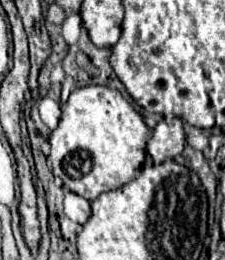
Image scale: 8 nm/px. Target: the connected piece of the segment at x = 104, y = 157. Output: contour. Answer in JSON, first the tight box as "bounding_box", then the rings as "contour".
{"bounding_box":[51,85,151,201],"contour":[[[87,85],[75,89],[63,105],[61,121],[51,133],[51,167],[63,185],[81,197],[93,201],[105,191],[129,183],[145,161],[145,143],[151,129],[133,105],[111,87]]]}

